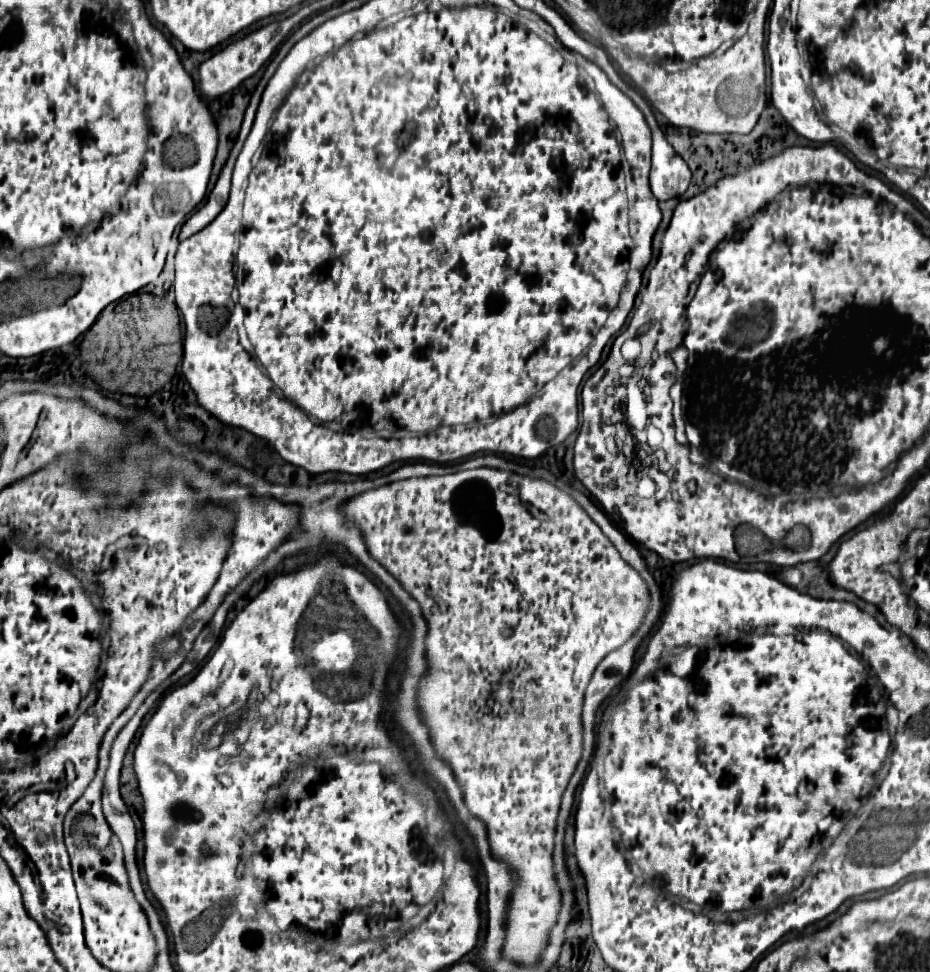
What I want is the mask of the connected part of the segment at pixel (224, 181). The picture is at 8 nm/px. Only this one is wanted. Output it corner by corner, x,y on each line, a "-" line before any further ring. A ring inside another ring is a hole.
232,148
230,152
230,158
228,162
224,164
220,176
218,176
218,182
214,186
214,190
210,192
208,200
204,206
200,206
200,210
196,210
180,228
180,234
178,234
178,240
186,240
190,238
194,232
200,232
204,226
208,226
218,214
220,210
224,208
224,202
228,200
228,192
230,192
230,176
232,176
232,170
234,170
234,162
236,162
236,156
240,154
240,148

